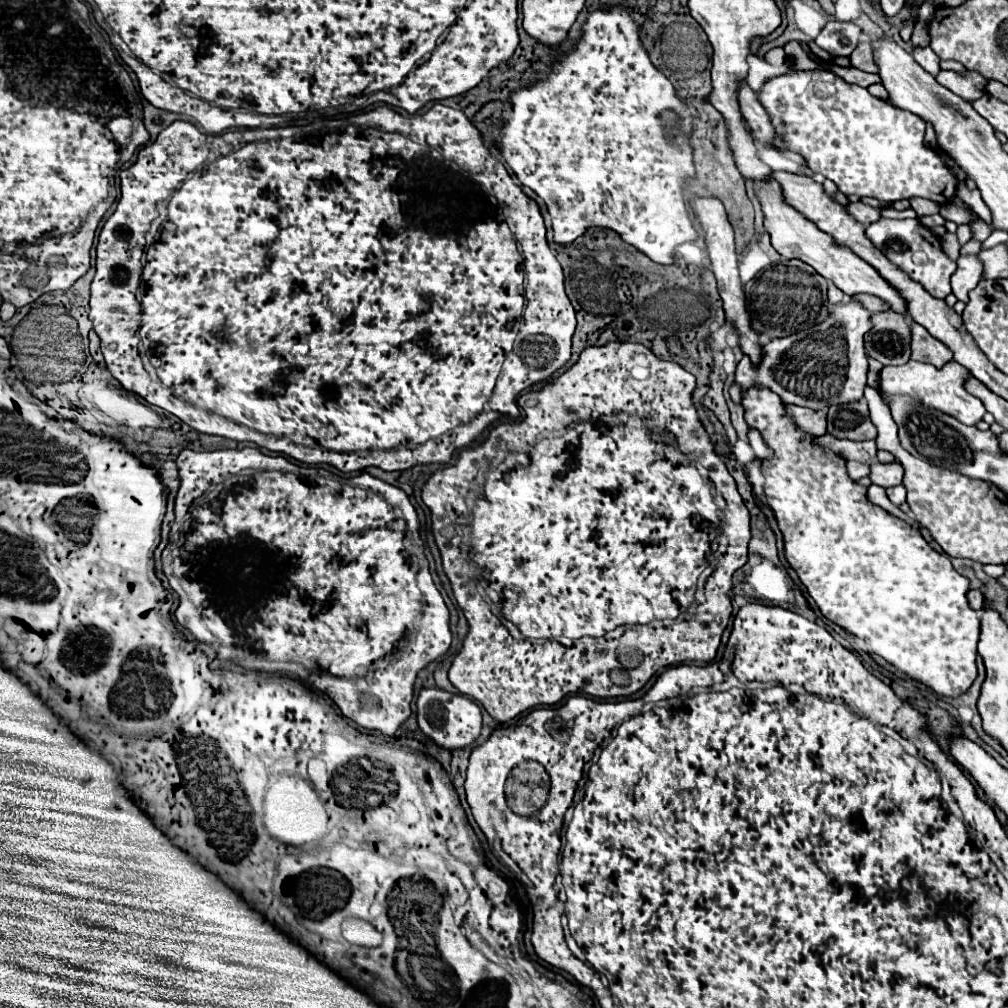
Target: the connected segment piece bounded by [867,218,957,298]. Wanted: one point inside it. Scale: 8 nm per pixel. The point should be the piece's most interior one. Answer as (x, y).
(912, 247)

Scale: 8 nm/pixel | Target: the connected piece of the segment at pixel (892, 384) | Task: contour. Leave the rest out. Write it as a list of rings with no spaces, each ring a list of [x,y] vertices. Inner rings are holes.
[[[909,360],[903,366],[885,366],[881,370],[881,390],[883,390],[885,396],[895,396],[895,394],[913,396],[915,400],[919,400],[919,402],[923,402],[927,406],[939,408],[941,412],[947,412],[949,416],[957,418],[959,422],[963,422],[967,426],[975,426],[983,418],[985,406],[977,396],[973,396],[965,388],[967,378],[969,378],[969,372],[957,362],[949,362],[941,370],[937,370],[931,364]]]

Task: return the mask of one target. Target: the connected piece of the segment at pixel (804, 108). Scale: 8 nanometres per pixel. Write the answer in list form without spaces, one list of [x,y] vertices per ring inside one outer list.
[[[787,64],[785,76],[763,84],[759,102],[769,112],[785,148],[799,152],[815,174],[833,180],[847,196],[873,196],[883,202],[919,196],[939,204],[955,198],[957,178],[925,144],[925,122],[871,96],[861,86],[847,84],[833,72],[793,72]]]

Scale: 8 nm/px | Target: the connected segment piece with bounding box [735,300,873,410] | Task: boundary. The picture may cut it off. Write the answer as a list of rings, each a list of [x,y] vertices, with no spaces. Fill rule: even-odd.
[[[851,300],[849,304],[841,306],[831,306],[831,316],[827,316],[811,330],[795,332],[787,338],[777,338],[765,344],[765,356],[759,368],[753,366],[747,356],[743,356],[735,372],[735,382],[743,390],[753,384],[767,386],[785,404],[807,406],[813,410],[861,400],[867,374],[863,336],[873,328],[869,318],[871,312],[865,310],[857,300]]]

